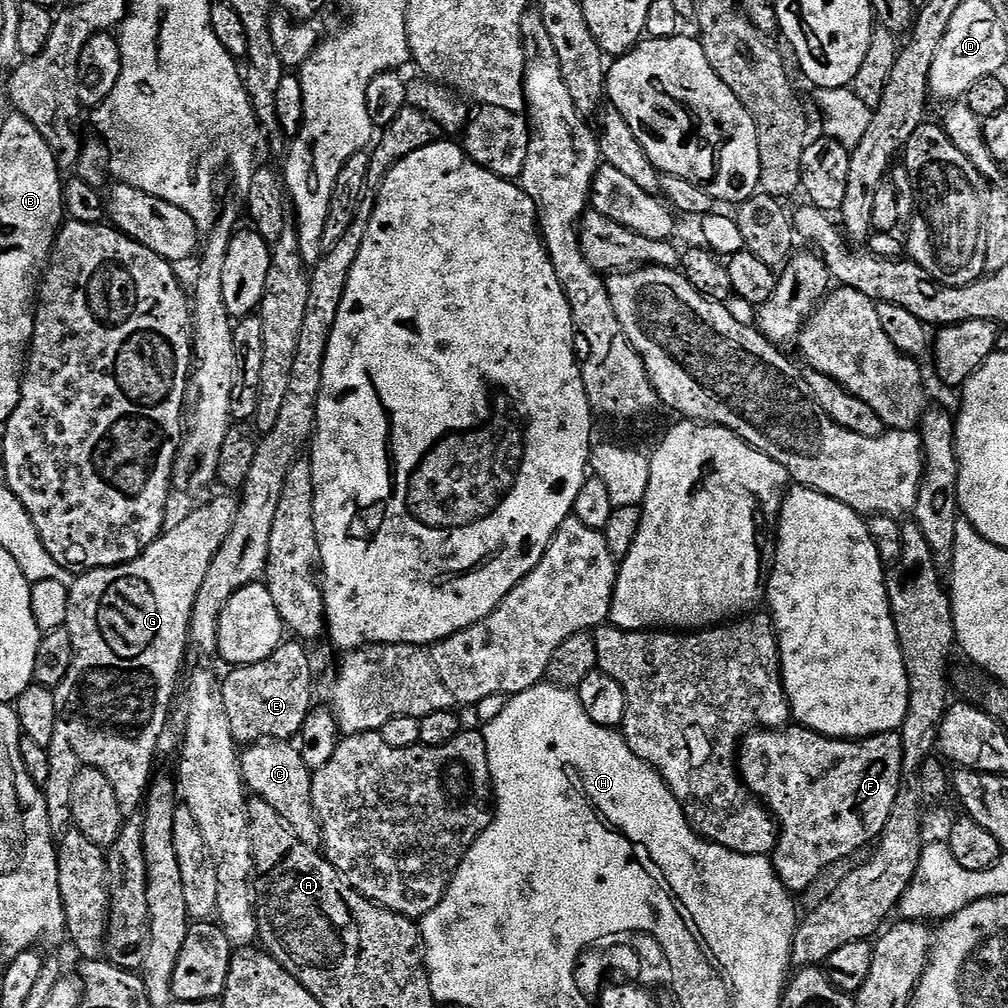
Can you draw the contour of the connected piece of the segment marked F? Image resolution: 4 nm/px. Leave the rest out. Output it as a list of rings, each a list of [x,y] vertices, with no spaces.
[[[785,726],[779,730],[761,728],[748,733],[740,742],[738,749],[738,767],[740,778],[744,782],[745,788],[776,817],[776,823],[780,830],[780,837],[776,843],[776,849],[771,854],[771,862],[776,868],[778,878],[788,887],[789,892],[799,894],[807,888],[812,888],[820,880],[820,875],[827,868],[832,868],[835,864],[843,862],[847,856],[855,854],[859,848],[864,848],[868,843],[879,841],[884,833],[886,818],[890,818],[890,810],[894,806],[894,798],[898,798],[900,782],[904,778],[902,770],[902,738],[899,731],[883,732],[877,736],[866,736],[863,740],[836,740],[832,736],[820,736],[817,732],[811,732],[808,728],[799,726]]]

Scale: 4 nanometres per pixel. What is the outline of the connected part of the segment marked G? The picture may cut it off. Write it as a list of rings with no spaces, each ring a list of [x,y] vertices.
[[[224,494],[228,496],[216,496],[213,498],[209,504],[204,504],[201,508],[196,508],[193,510],[189,516],[184,516],[176,525],[165,527],[164,531],[161,532],[160,537],[153,542],[146,551],[144,551],[141,556],[134,558],[128,564],[120,564],[116,568],[96,568],[93,572],[86,572],[75,577],[72,587],[68,589],[69,594],[69,612],[68,621],[66,627],[70,638],[72,639],[72,645],[74,646],[74,662],[70,666],[70,674],[66,674],[66,678],[62,683],[56,687],[56,709],[58,710],[58,718],[56,719],[57,729],[64,730],[64,728],[69,728],[72,732],[80,732],[80,741],[76,744],[76,756],[80,762],[87,762],[91,767],[102,770],[106,774],[106,778],[110,778],[110,786],[114,786],[114,790],[118,794],[118,802],[120,803],[120,809],[125,818],[132,818],[141,811],[142,805],[148,794],[148,785],[152,783],[154,779],[154,771],[152,772],[152,763],[156,760],[156,747],[160,744],[160,735],[164,732],[164,727],[168,724],[168,707],[172,704],[172,695],[176,692],[176,675],[180,672],[180,667],[184,664],[184,651],[189,651],[190,641],[188,638],[188,631],[190,630],[190,618],[192,617],[192,611],[194,610],[194,598],[198,598],[198,590],[202,586],[202,582],[206,579],[206,570],[210,570],[210,562],[214,562],[214,554],[218,554],[218,546],[222,546],[222,542],[226,542],[226,534],[230,534],[230,526],[234,526],[234,518],[236,517],[236,506],[238,503],[237,497],[232,494]]]

